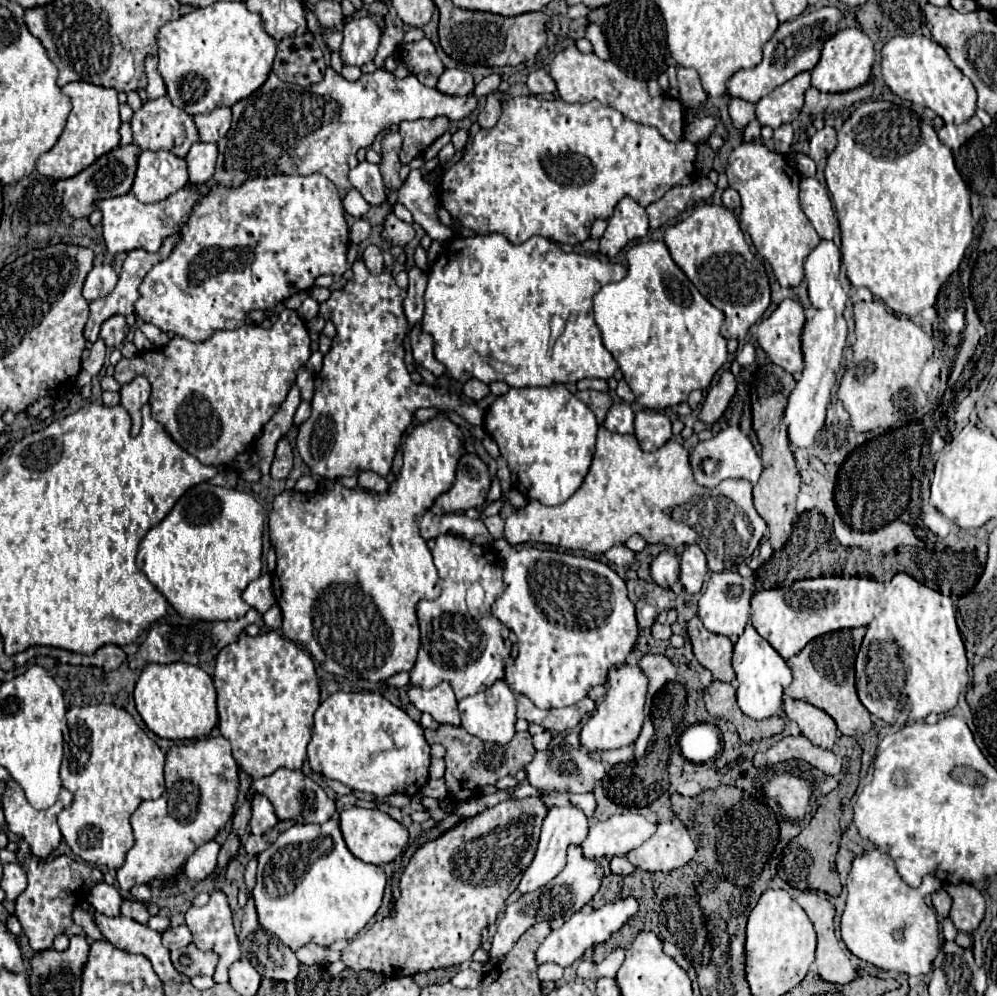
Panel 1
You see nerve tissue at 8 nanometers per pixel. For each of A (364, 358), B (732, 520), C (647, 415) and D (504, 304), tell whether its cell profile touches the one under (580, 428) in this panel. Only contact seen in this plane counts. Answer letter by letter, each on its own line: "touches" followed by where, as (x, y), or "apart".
A: touches (483, 419)
B: touches (580, 483)
C: apart
D: touches (541, 386)

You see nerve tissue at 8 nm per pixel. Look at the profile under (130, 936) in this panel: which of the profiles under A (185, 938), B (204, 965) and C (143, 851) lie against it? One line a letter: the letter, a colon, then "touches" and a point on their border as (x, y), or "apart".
A: touches (163, 944)
B: touches (174, 966)
C: apart

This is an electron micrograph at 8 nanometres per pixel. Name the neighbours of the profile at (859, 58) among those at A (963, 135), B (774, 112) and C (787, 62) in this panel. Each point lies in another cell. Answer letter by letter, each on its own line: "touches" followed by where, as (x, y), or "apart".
A: apart
B: touches (810, 78)
C: touches (821, 50)

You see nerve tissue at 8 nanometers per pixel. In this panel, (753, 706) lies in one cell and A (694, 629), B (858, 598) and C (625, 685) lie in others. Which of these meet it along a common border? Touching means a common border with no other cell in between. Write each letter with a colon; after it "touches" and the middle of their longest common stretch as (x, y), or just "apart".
A: touches (732, 665)
B: touches (767, 641)
C: apart

